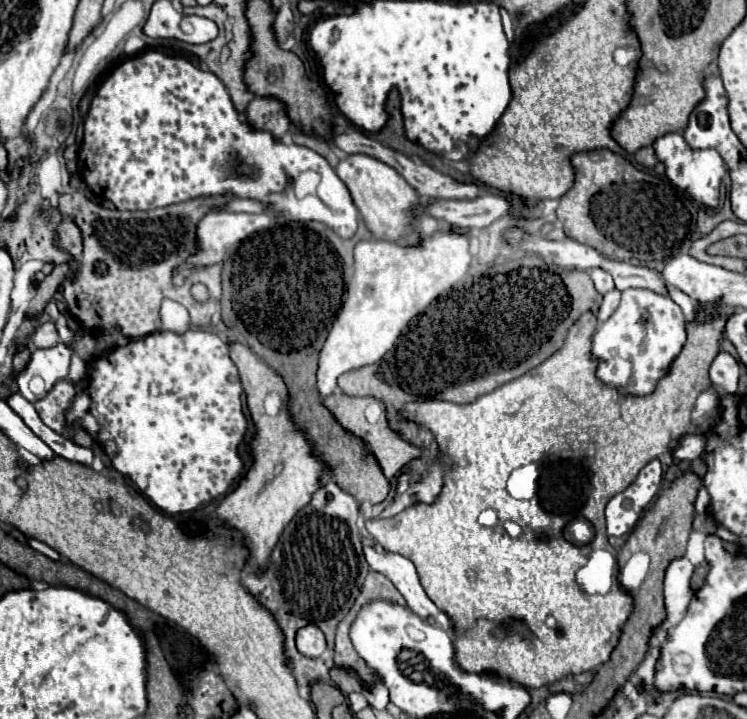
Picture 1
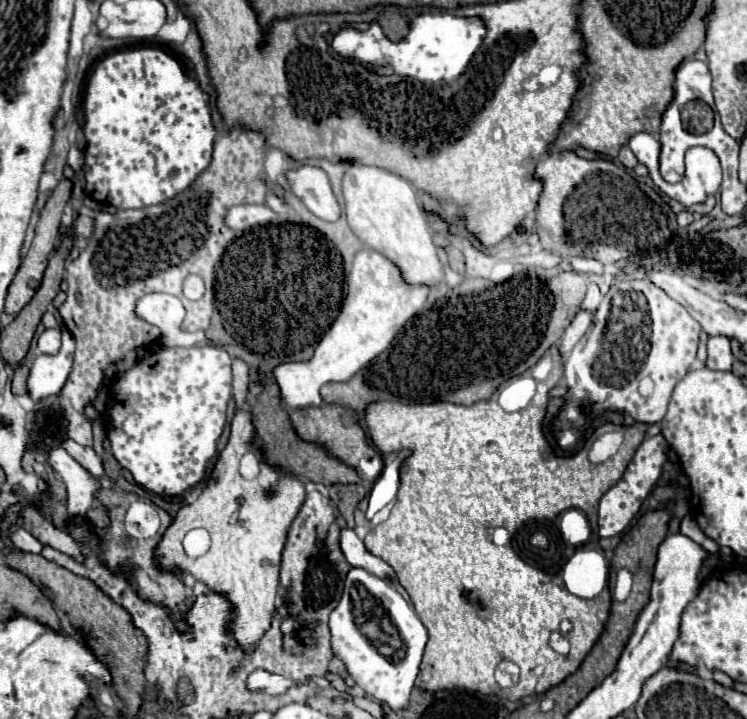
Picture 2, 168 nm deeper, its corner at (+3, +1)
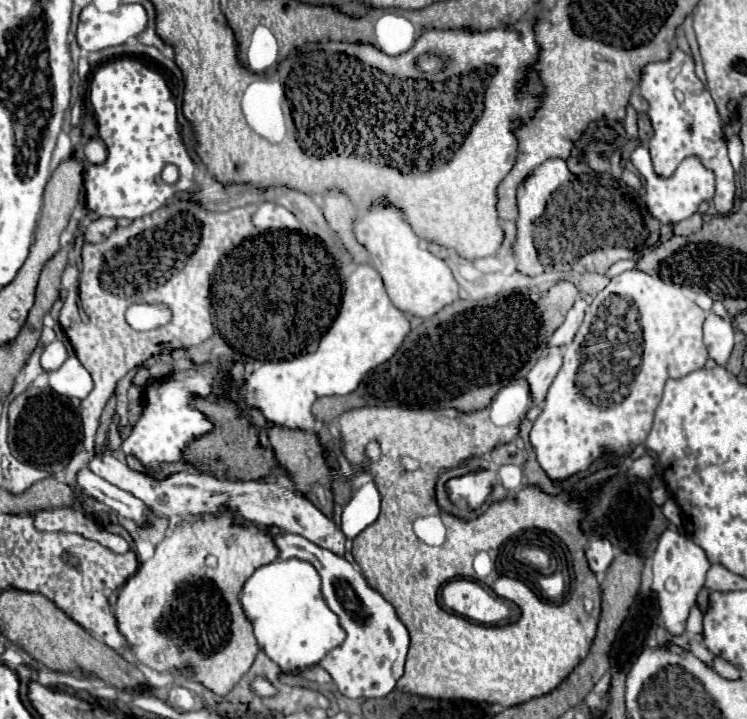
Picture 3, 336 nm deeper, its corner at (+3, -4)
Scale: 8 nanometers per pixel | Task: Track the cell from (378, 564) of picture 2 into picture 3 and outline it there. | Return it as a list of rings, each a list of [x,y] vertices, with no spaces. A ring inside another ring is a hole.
[[[102,452],[92,456],[92,460],[88,462],[90,470],[94,474],[98,474],[100,478],[108,480],[110,484],[132,492],[136,498],[140,498],[144,504],[148,504],[152,510],[156,510],[162,516],[168,518],[184,518],[188,516],[196,516],[196,514],[214,514],[220,508],[228,506],[236,512],[240,512],[240,516],[244,516],[246,520],[254,522],[254,524],[276,524],[286,532],[294,532],[300,534],[304,538],[308,538],[310,542],[314,542],[320,548],[330,550],[332,554],[344,556],[346,554],[346,536],[342,534],[342,530],[330,520],[326,518],[308,498],[280,486],[278,482],[228,482],[228,480],[220,480],[214,478],[206,472],[194,470],[194,472],[178,472],[172,474],[164,480],[156,480],[150,474],[144,472],[134,472],[130,470],[124,462],[116,460],[112,454]]]

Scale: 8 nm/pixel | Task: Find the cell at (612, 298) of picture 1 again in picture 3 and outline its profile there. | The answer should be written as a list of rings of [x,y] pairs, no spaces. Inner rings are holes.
[[[552,346],[548,348],[538,362],[534,364],[534,368],[528,372],[528,382],[530,382],[530,390],[532,390],[532,398],[534,404],[540,404],[546,398],[546,392],[552,384],[552,380],[556,378],[556,372],[560,370],[562,364],[562,354],[564,350],[560,346]]]

